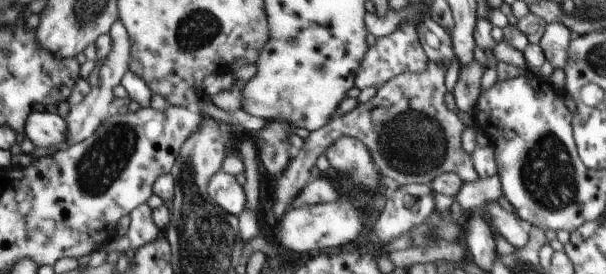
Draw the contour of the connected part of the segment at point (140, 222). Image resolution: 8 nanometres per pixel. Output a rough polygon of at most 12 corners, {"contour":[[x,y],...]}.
{"contour":[[146,203],[128,214],[118,250],[143,247],[160,236]]}

